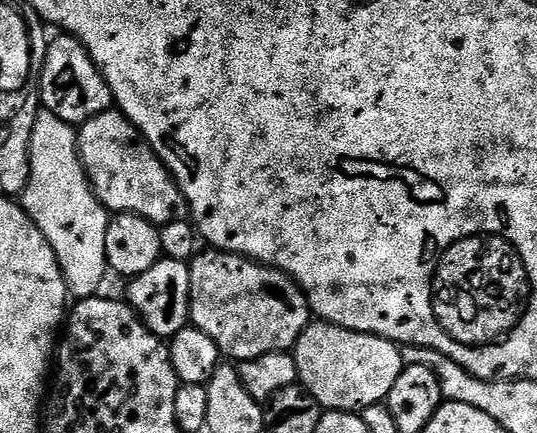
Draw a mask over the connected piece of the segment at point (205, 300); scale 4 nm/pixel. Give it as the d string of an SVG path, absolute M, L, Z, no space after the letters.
M205 249L194 255L189 263L189 317L192 326L198 327L207 333L207 337L211 337L211 341L215 341L226 360L244 361L263 357L263 353L272 351L292 352L311 322L311 308L305 292L278 267L258 263L244 255L232 255L230 251Z

